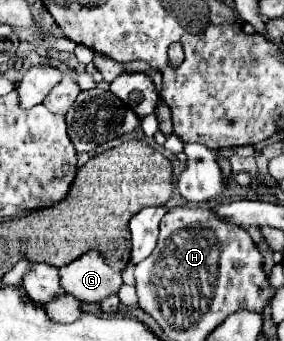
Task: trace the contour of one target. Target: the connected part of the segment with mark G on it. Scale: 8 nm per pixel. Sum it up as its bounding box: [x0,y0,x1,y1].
[59,251,123,301]

